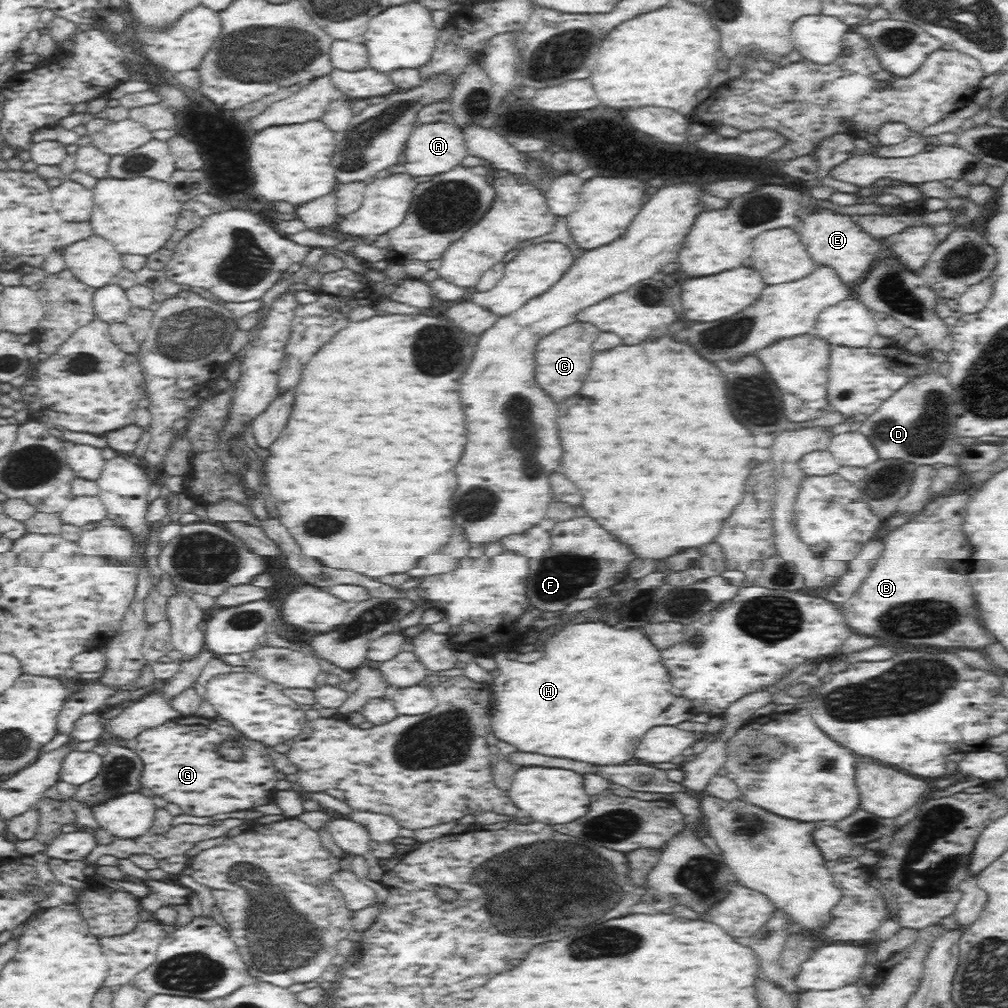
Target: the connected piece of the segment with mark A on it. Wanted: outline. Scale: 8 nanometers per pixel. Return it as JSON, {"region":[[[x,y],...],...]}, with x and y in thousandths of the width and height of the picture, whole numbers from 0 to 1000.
{"region":[[[433,121],[433,123],[414,124],[401,148],[401,169],[409,175],[432,175],[446,171],[456,165],[458,159],[464,155],[463,140],[460,133],[449,122]]]}

